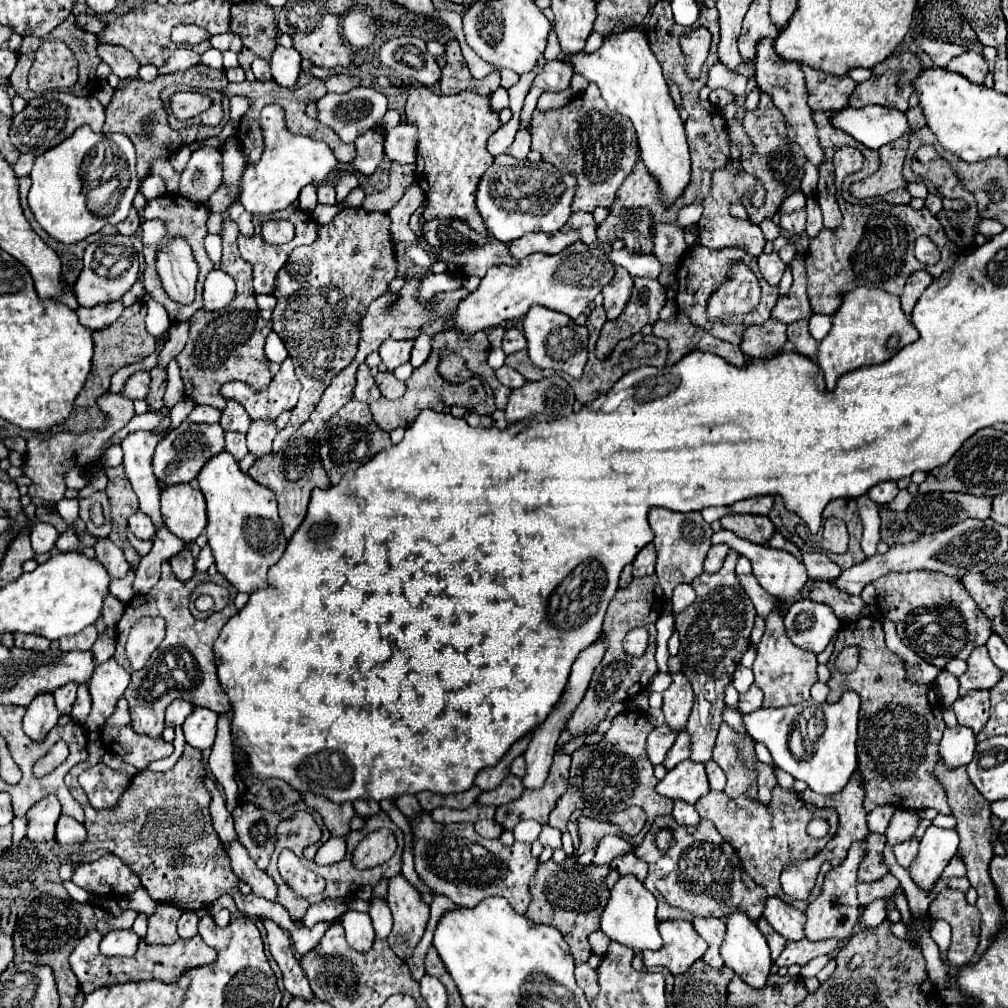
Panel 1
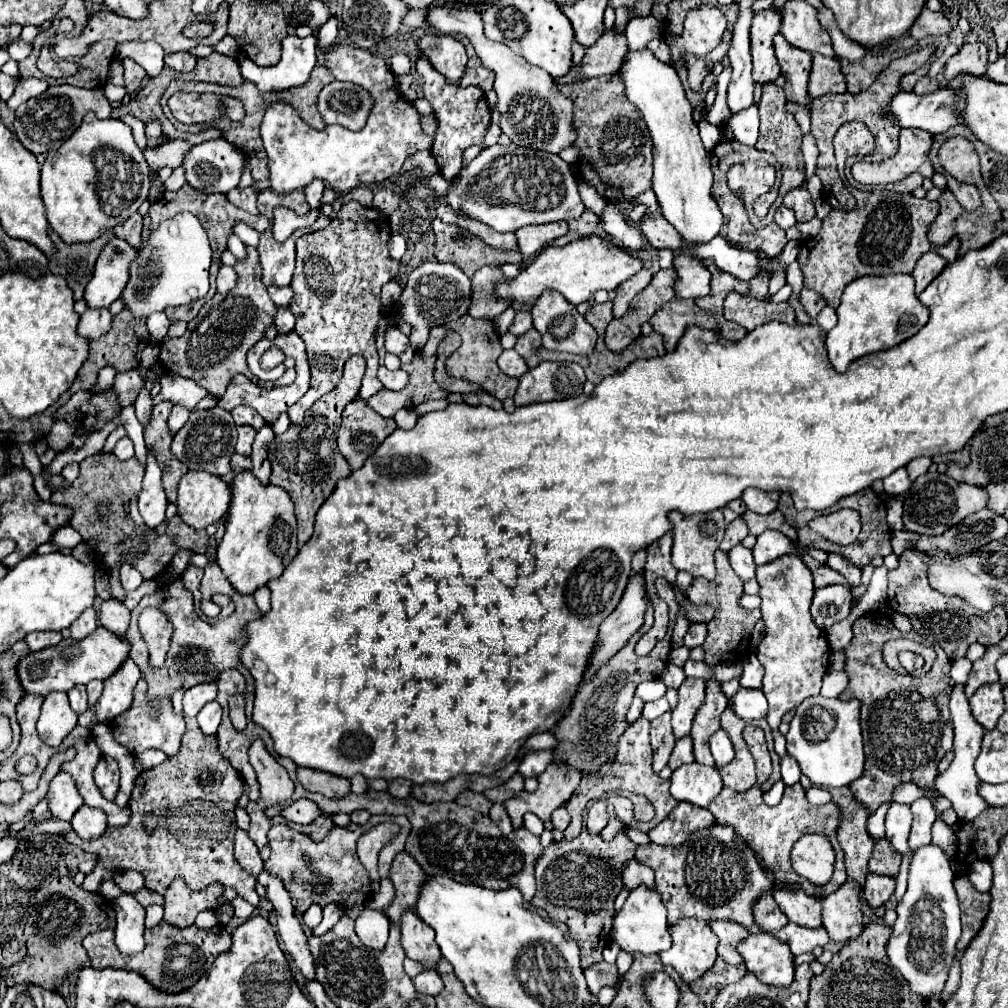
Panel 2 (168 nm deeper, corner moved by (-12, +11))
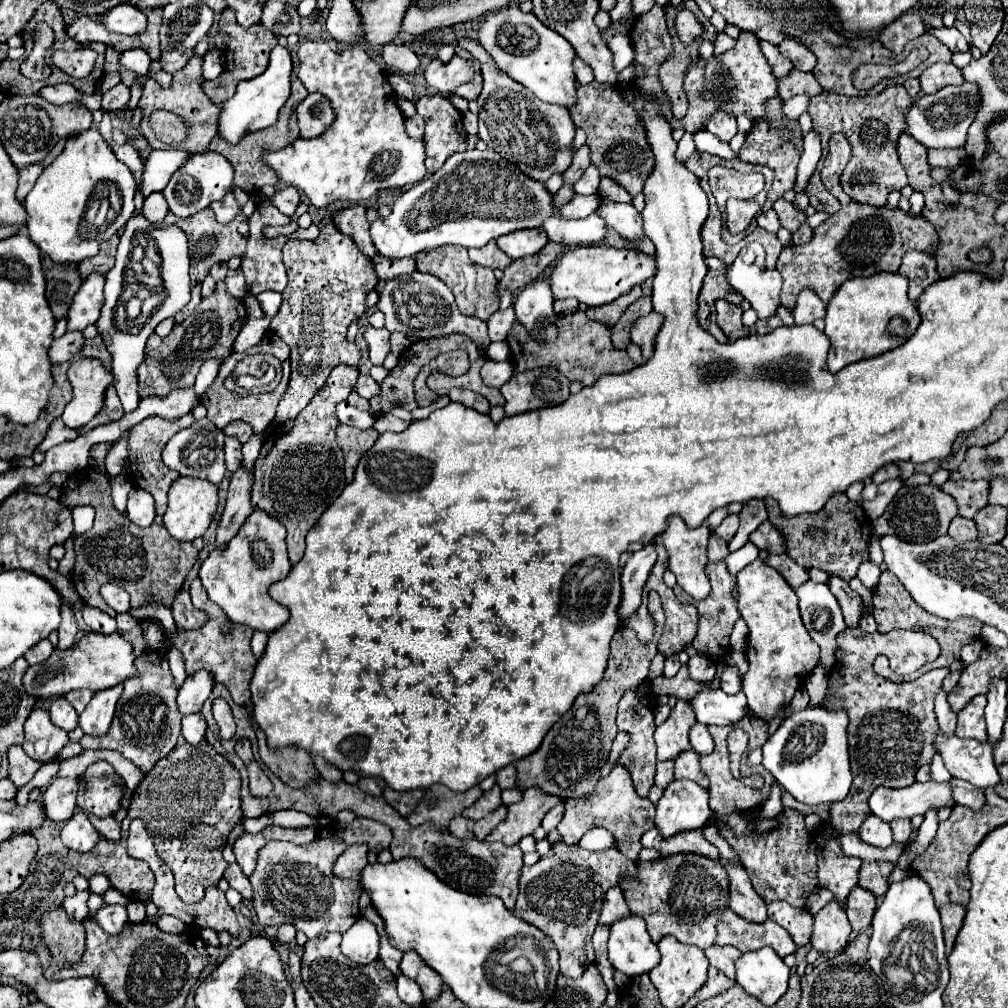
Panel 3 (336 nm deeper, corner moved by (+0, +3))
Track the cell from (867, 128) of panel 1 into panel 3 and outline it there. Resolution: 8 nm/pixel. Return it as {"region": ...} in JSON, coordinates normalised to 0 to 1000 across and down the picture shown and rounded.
{"region":[[[956,81],[952,85],[938,85],[929,93],[913,95],[899,113],[899,131],[917,143],[919,147],[954,147],[958,141],[958,131],[968,117],[972,105],[972,93],[968,83]]]}

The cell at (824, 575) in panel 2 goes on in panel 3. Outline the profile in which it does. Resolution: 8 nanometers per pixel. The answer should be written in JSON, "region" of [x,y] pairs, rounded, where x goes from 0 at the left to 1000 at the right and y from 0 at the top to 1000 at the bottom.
{"region":[[[766,550],[760,556],[760,560],[766,562],[766,563],[770,563],[788,585],[794,583],[796,579],[800,579],[804,575],[800,563],[794,563],[786,554],[782,554],[782,550]]]}

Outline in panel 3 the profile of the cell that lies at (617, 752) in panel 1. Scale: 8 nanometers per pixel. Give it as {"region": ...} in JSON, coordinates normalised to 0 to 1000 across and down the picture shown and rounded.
{"region":[[[619,758],[611,760],[603,770],[595,772],[595,776],[591,778],[591,782],[585,790],[563,792],[560,796],[560,800],[562,800],[562,806],[560,806],[558,815],[554,817],[554,825],[558,829],[556,835],[571,837],[587,819],[599,819],[607,825],[613,843],[619,849],[623,849],[625,853],[631,853],[633,845],[637,843],[637,837],[635,837],[637,827],[651,819],[649,817],[651,800],[643,792],[637,792],[631,788],[625,764]]]}

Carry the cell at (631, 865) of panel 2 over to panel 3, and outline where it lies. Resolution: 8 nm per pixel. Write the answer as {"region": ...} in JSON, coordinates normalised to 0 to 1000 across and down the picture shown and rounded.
{"region":[[[611,879],[611,881],[605,881],[599,889],[599,897],[597,897],[597,907],[595,907],[595,915],[597,917],[607,917],[609,913],[613,913],[615,909],[623,909],[625,907],[625,901],[619,893],[619,887],[617,887],[617,881]]]}

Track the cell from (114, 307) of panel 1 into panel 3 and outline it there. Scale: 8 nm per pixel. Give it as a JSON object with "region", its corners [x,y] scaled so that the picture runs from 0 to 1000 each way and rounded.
{"region":[[[73,327],[73,329],[65,329],[62,335],[56,335],[54,339],[52,339],[52,345],[50,345],[50,357],[54,359],[54,361],[58,361],[58,359],[65,359],[65,357],[69,357],[69,355],[73,355],[79,347],[81,347],[81,343],[83,343],[83,331],[81,329],[77,329],[77,327]]]}

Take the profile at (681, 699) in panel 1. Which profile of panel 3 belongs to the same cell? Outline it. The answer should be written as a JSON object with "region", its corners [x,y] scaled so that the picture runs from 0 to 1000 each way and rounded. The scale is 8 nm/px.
{"region":[[[671,694],[663,714],[651,722],[649,734],[653,740],[653,754],[669,754],[675,746],[685,742],[683,726],[690,718],[690,708],[681,694]]]}

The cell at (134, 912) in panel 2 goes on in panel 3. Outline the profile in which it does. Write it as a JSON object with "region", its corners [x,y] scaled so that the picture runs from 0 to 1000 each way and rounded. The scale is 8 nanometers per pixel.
{"region":[[[101,899],[95,907],[95,915],[103,921],[103,925],[107,927],[119,927],[123,917],[127,915],[127,905],[125,899]]]}

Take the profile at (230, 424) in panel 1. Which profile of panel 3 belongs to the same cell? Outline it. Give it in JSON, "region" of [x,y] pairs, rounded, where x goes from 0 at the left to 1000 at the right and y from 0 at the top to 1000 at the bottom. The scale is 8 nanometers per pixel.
{"region":[[[232,417],[232,419],[228,419],[228,421],[222,425],[222,431],[224,431],[224,433],[234,433],[234,435],[242,440],[252,429],[250,429],[250,425],[248,425],[242,417]]]}

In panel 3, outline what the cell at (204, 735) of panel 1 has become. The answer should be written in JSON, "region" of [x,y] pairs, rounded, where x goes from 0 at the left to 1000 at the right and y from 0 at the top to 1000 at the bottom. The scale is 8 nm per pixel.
{"region":[[[198,706],[181,712],[181,730],[185,732],[187,738],[196,738],[202,732],[202,728],[204,728],[204,714]]]}

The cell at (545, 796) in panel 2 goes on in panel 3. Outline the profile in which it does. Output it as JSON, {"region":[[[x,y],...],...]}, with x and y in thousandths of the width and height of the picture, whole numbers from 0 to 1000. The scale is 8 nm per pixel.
{"region":[[[534,780],[518,784],[518,794],[504,800],[504,810],[490,821],[490,825],[482,833],[514,837],[516,831],[528,827],[536,819],[540,808],[546,802],[550,802],[556,794],[556,790],[546,790]]]}

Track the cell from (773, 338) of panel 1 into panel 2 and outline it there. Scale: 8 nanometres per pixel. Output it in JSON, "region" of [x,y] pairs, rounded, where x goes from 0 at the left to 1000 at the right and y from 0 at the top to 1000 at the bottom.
{"region":[[[722,290],[718,298],[718,315],[736,321],[742,329],[766,317],[774,317],[786,323],[790,321],[790,313],[782,300],[764,302],[764,300],[754,300],[750,296],[737,294],[731,290]]]}

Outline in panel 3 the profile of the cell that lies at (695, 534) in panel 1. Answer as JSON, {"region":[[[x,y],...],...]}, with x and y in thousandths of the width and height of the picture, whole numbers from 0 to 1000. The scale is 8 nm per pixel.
{"region":[[[665,512],[663,514],[663,524],[657,530],[657,538],[663,546],[663,565],[669,567],[673,579],[690,595],[698,595],[704,589],[704,577],[698,567],[698,562],[702,558],[700,554],[700,544],[702,544],[702,534],[704,534],[704,524],[702,522],[692,522],[692,524],[683,524],[675,512]]]}

